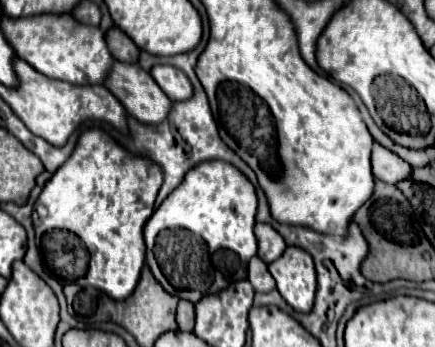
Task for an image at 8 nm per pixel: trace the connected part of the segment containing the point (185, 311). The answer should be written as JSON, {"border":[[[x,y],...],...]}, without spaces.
{"border":[[[181,299],[179,307],[177,307],[177,325],[179,325],[179,329],[181,331],[193,331],[193,323],[195,323],[195,305]]]}

